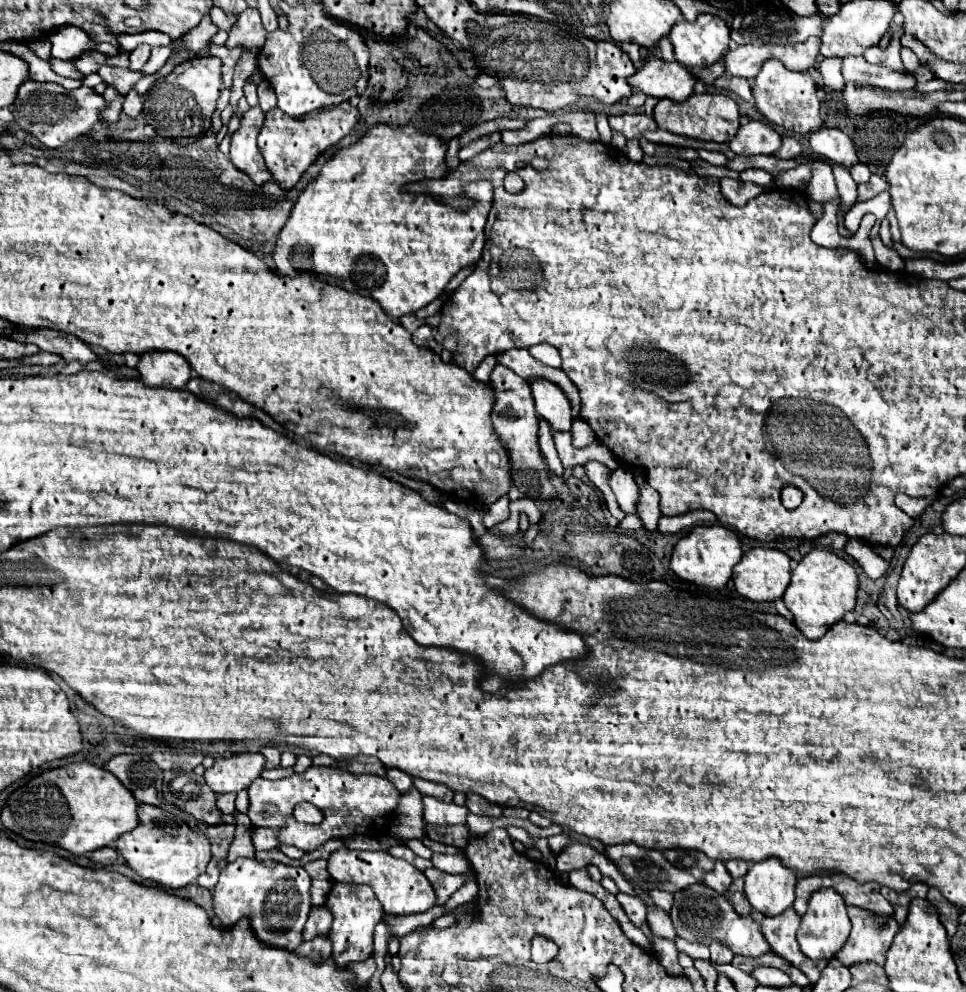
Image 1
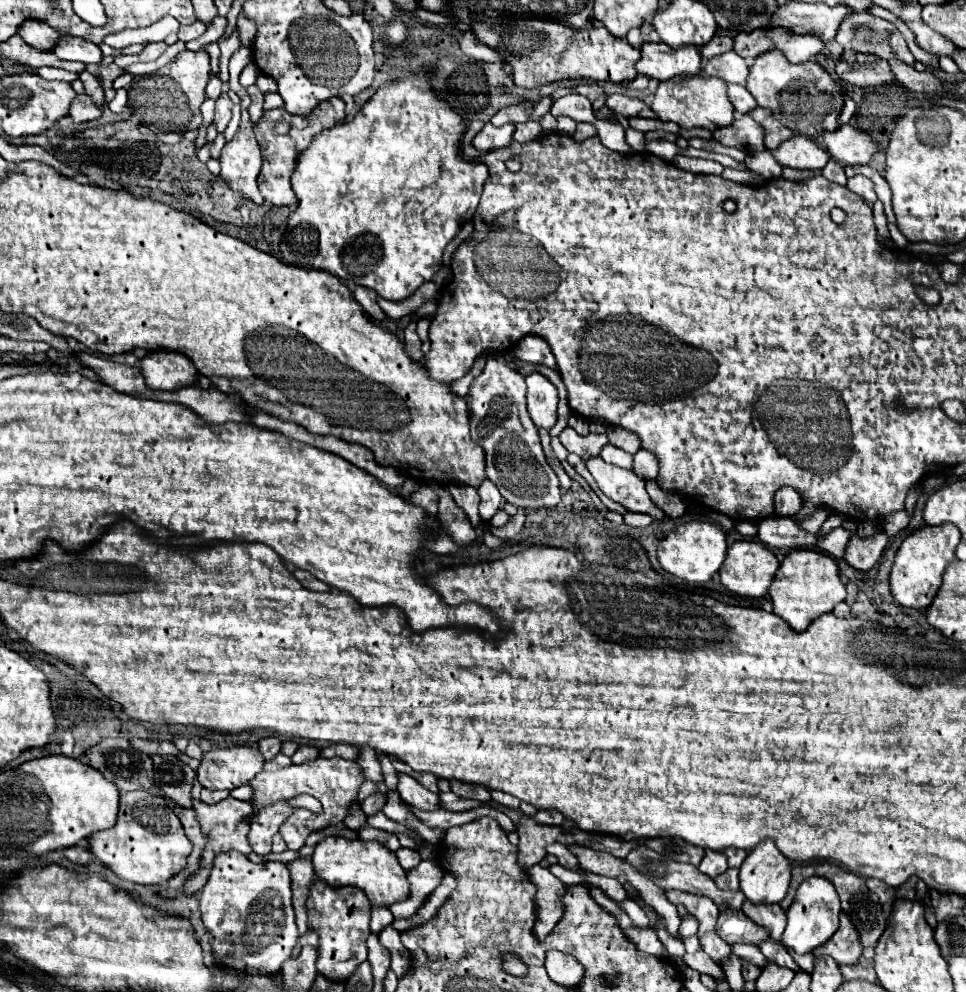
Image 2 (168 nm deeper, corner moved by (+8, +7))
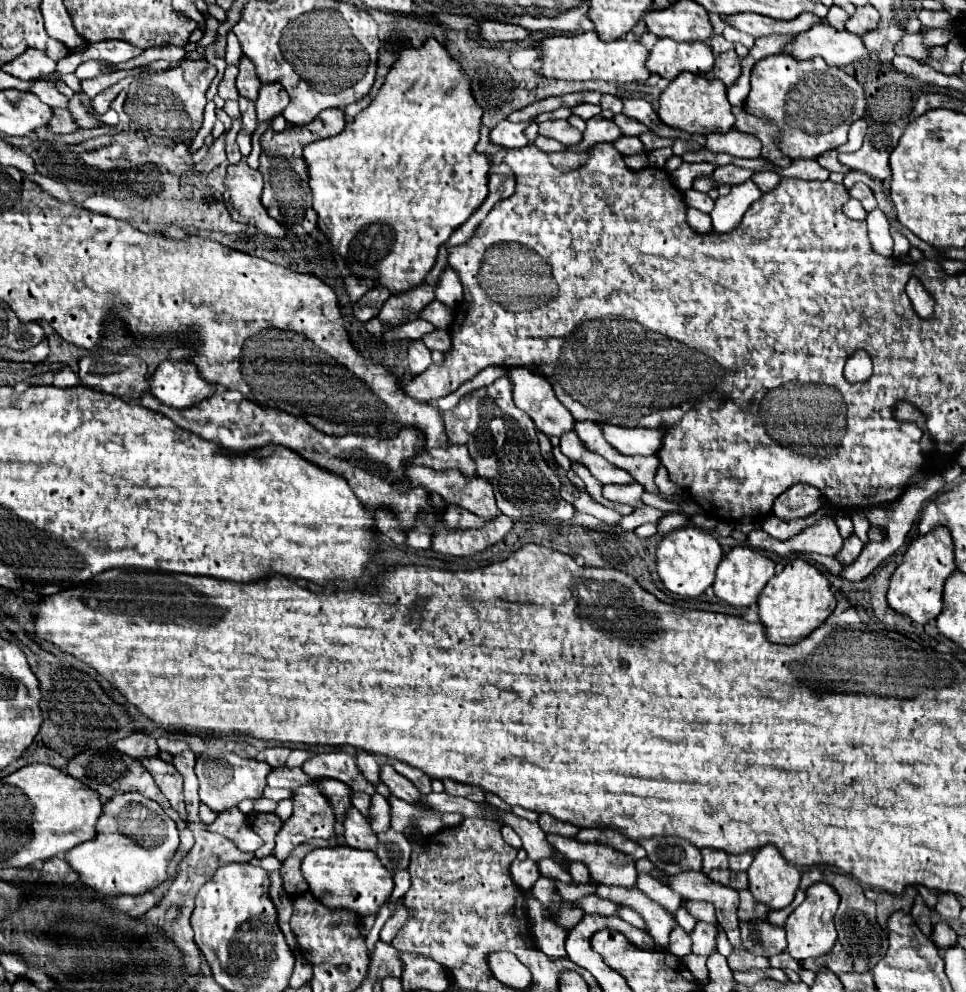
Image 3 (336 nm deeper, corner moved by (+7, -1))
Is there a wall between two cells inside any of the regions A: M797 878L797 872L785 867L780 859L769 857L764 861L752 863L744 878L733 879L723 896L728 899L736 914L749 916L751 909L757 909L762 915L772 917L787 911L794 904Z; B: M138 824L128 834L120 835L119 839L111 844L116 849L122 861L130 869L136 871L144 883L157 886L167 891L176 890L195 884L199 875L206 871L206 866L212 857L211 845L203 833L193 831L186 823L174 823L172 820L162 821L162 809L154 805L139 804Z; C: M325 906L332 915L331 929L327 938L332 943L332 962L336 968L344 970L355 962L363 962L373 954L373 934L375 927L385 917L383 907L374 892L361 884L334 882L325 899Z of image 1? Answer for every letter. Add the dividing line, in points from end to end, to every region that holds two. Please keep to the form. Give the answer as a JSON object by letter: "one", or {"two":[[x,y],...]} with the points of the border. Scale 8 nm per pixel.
{"A":{"two":[[743,878],[743,891],[753,908]]},"B":"one","C":"one"}

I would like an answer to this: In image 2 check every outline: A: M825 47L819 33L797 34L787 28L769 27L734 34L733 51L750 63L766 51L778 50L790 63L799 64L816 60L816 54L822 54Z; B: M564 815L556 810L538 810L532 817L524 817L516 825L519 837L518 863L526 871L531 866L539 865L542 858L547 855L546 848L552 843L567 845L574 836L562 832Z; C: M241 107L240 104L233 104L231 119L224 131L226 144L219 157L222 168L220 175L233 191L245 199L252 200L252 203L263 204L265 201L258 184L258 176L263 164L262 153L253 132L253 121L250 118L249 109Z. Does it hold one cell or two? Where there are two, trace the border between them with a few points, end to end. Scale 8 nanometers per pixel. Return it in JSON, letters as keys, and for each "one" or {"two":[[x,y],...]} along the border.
{"A":"one","B":{"two":[[530,818],[539,823],[560,826]]},"C":{"two":[[242,109],[237,130],[226,142]]}}

